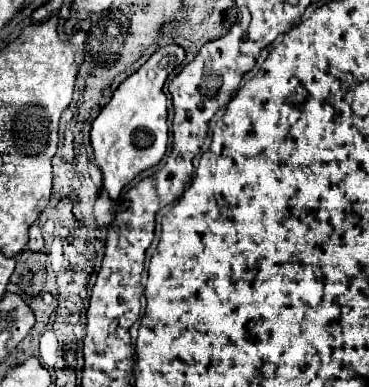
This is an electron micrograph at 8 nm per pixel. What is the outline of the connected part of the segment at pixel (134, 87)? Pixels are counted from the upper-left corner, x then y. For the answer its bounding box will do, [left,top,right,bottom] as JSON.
[91,45,185,199]

